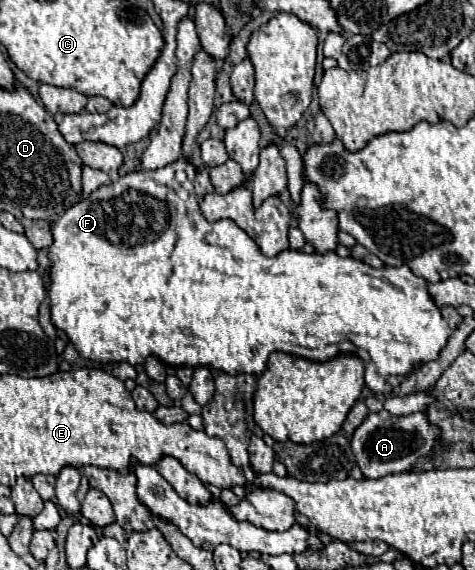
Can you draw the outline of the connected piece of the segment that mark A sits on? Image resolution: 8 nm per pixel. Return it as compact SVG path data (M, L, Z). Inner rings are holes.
M381 410L375 414L371 412L363 420L363 424L355 430L351 440L351 450L365 478L383 478L385 474L411 470L417 458L429 456L433 452L437 438L439 438L439 428L429 424L425 414L415 412L409 416L391 416L387 410Z

